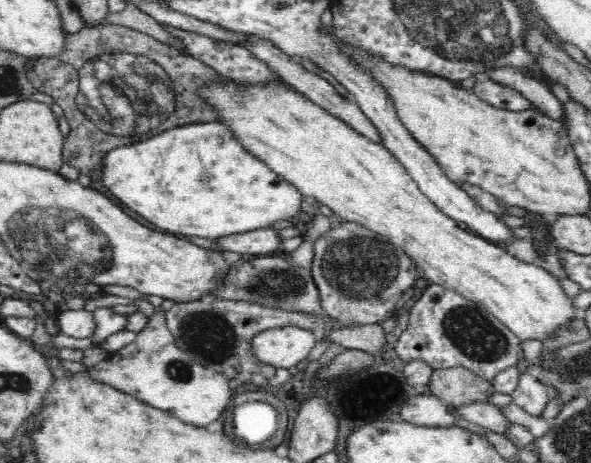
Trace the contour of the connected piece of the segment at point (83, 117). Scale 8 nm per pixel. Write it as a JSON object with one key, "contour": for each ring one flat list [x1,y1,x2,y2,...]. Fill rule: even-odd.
{"contour":[[104,23,96,27,84,27,77,33,67,35,64,49,57,56,40,56,31,61,32,67,27,70,30,83,36,92,50,95,53,103,60,105,70,126,62,149,63,163,75,167,80,174,88,175,93,180,101,179,103,157,112,149,136,139,146,141,176,126,219,121,217,109,213,109,199,93,203,92,206,84,230,80,203,61,181,53,176,47,120,24]]}

